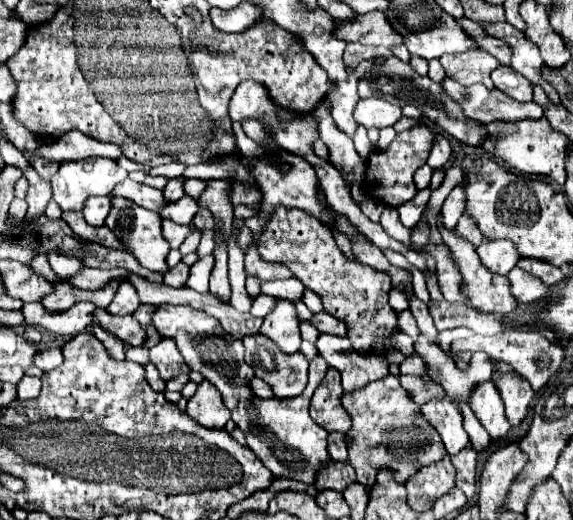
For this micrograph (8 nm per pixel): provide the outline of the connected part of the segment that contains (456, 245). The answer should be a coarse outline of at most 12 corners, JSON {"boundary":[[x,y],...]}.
{"boundary":[[441,237],[461,273],[465,305],[489,315],[517,307],[507,277],[489,273],[475,247]]}

